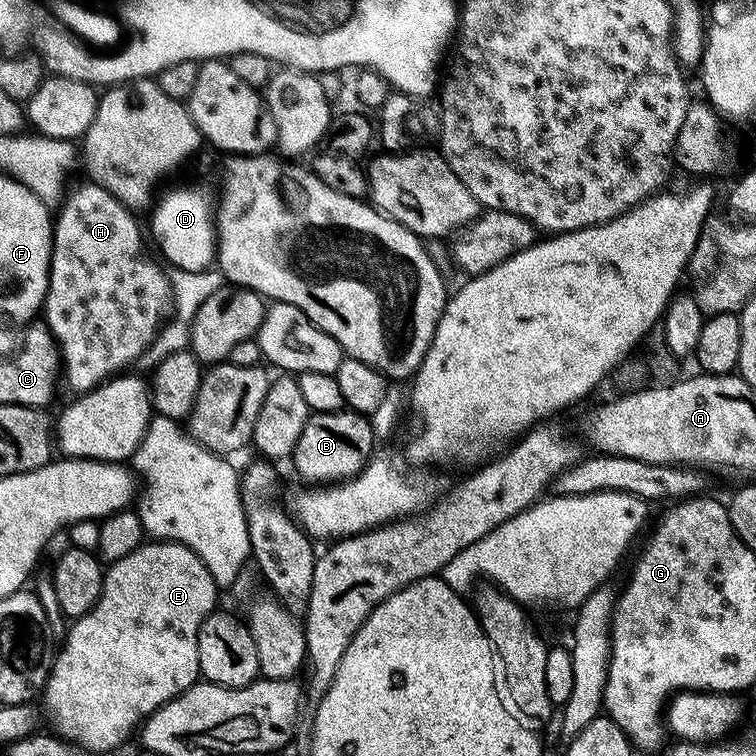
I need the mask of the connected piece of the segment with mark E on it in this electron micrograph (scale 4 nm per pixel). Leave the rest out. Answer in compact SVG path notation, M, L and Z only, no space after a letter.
M145 542L134 550L134 554L126 554L118 562L107 565L104 573L104 585L100 591L98 602L85 616L77 616L71 621L72 629L60 648L60 653L55 653L51 661L48 678L44 682L42 697L44 708L48 711L48 720L52 723L51 731L62 740L69 741L84 749L85 753L112 752L119 744L124 744L128 739L133 739L134 733L143 725L148 717L153 716L166 702L180 696L191 684L201 679L200 659L198 658L198 634L206 617L217 607L216 595L218 589L210 571L200 560L198 554L192 552L187 546L165 542Z

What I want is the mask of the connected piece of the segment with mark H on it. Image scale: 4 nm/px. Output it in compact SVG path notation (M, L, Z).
M87 182L80 184L76 189L69 191L63 197L59 205L60 213L57 211L52 225L52 261L50 262L50 274L48 275L48 293L44 299L42 309L43 323L47 324L49 333L58 349L58 360L62 365L62 376L68 383L68 388L72 394L83 394L89 392L92 388L97 388L105 380L117 375L127 366L131 360L140 360L146 351L156 339L166 317L170 312L170 305L173 303L172 286L169 273L164 273L154 261L148 256L140 256L140 224L136 221L137 213L131 208L127 208L110 190L106 190L101 184Z

